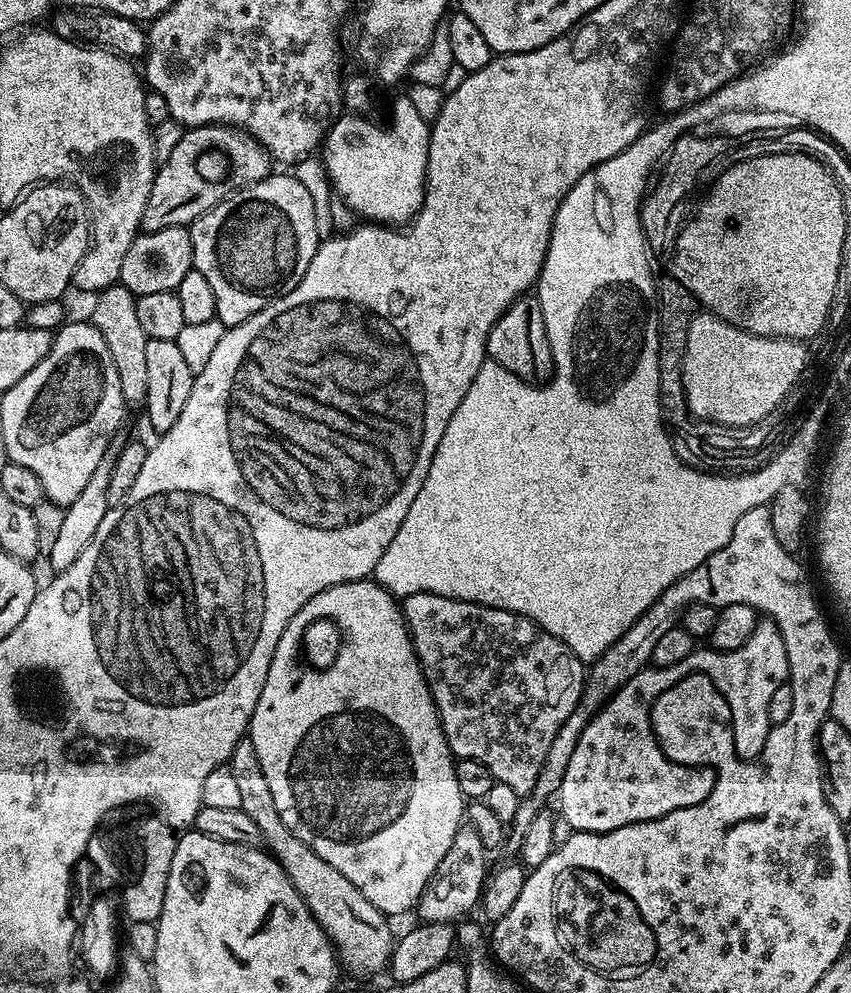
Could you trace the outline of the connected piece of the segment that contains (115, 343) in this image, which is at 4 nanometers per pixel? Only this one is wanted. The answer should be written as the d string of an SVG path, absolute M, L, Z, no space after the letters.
M117 282L111 288L105 288L95 297L90 323L106 338L106 346L114 358L114 370L118 370L118 382L122 382L122 398L125 405L143 405L148 389L146 371L146 342L149 340L146 330L138 322L136 297L123 284Z

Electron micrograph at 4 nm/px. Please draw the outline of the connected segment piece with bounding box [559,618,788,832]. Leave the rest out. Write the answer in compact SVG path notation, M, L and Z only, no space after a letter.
M770 618L761 619L756 625L754 634L750 634L748 641L738 650L707 651L691 652L686 658L682 658L682 662L678 662L678 666L645 668L637 676L627 680L575 737L576 745L568 756L564 777L560 780L559 812L564 821L572 827L573 832L609 832L618 830L622 826L630 826L634 822L662 818L674 810L701 804L710 794L712 784L716 780L717 769L680 765L675 764L674 761L666 762L667 756L663 753L662 746L655 736L652 718L654 718L658 702L666 696L666 688L672 682L682 682L694 674L705 675L713 680L719 693L729 703L730 718L733 719L730 736L734 740L735 755L740 760L756 759L762 746L766 746L768 732L772 729L770 697L774 695L774 690L778 690L778 686L786 683L788 678L786 642L782 642L782 634L778 626Z

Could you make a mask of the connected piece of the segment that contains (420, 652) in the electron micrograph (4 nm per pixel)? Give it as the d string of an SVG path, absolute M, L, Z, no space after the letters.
M419 592L403 597L402 611L404 623L408 625L408 632L412 636L412 648L416 652L420 669L424 672L424 681L427 682L432 701L436 704L436 709L440 715L440 725L453 757L476 759L488 768L489 774L493 777L495 783L510 786L514 789L514 794L518 794L522 798L528 798L528 795L535 790L540 775L544 772L544 763L547 762L548 755L552 752L552 743L555 742L556 735L559 734L560 728L562 732L562 729L568 723L570 714L580 705L580 696L584 693L586 687L585 661L578 659L566 645L558 642L558 638L554 638L554 634L539 628L530 618L519 616L510 610L487 608L481 604L467 604L465 600L442 598L442 594Z

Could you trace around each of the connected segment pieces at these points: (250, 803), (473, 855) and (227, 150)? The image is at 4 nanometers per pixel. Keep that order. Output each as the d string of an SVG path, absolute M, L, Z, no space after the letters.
M245 738L234 746L234 754L227 762L234 774L240 796L240 808L258 822L258 830L262 830L262 838L267 851L282 866L282 870L290 878L290 882L298 890L298 894L306 902L310 914L322 926L322 930L331 940L337 957L345 969L348 968L356 976L372 976L389 967L394 947L394 935L389 917L377 910L330 862L318 858L306 842L302 842L282 822L278 814L278 806L274 806L274 798L270 795L270 782L266 782L266 774L262 774L262 762L258 762L258 750L254 750L251 739Z
M458 834L454 838L454 842L450 842L450 850L446 850L446 854L442 854L442 862L438 862L438 870L434 870L434 874L430 874L430 882L426 882L426 886L422 890L420 900L414 909L415 915L420 915L419 919L425 924L442 924L445 922L456 922L461 918L467 917L468 911L472 907L481 903L484 895L484 881L488 879L490 871L490 863L488 864L489 849L482 846L482 838L478 838L474 834Z
M207 124L202 128L187 129L182 142L174 146L170 158L156 169L140 227L143 231L153 232L170 226L182 228L191 225L193 220L218 206L218 202L233 192L241 192L254 182L267 178L273 168L266 149L252 136L235 128Z

